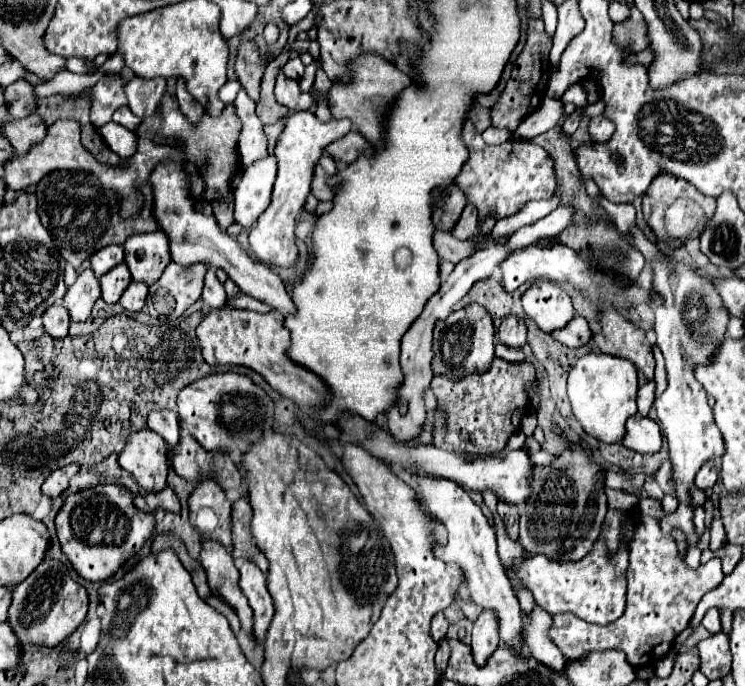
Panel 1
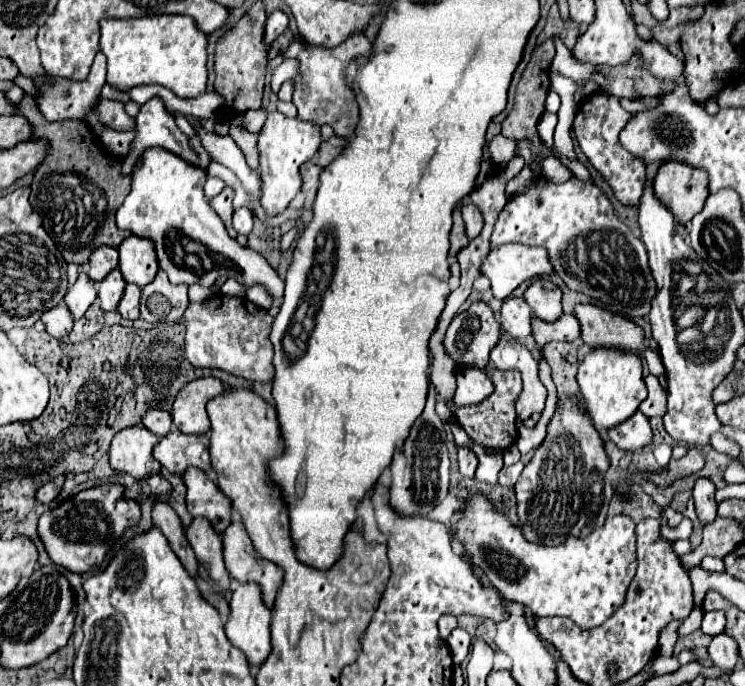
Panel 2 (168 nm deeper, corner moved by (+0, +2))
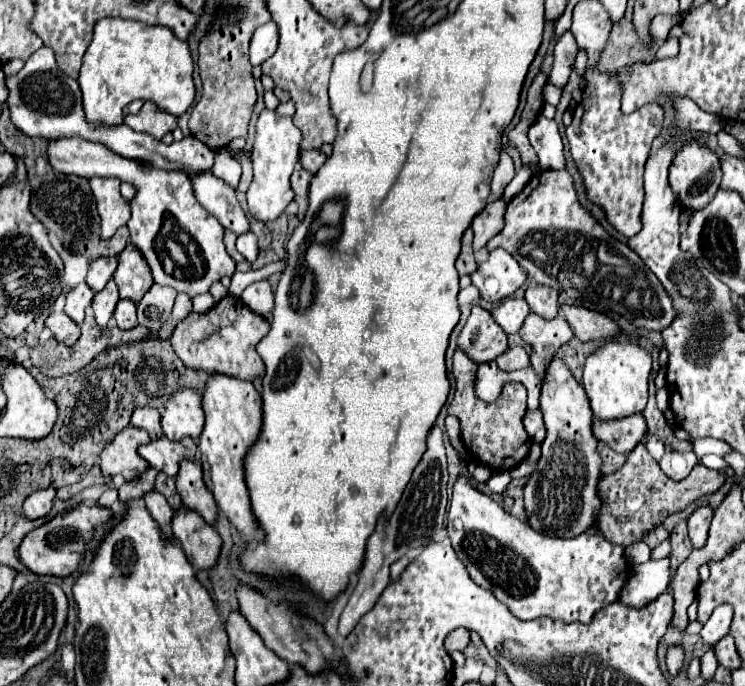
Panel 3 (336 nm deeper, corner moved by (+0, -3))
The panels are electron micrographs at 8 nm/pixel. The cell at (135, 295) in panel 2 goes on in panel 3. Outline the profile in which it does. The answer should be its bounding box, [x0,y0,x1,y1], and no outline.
[115,300,137,330]

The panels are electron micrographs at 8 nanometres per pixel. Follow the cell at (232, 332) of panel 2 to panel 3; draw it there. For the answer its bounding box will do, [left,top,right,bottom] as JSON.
[171,296,269,382]

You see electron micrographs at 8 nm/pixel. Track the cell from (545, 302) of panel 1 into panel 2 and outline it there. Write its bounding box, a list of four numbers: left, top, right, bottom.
[523,279,563,321]

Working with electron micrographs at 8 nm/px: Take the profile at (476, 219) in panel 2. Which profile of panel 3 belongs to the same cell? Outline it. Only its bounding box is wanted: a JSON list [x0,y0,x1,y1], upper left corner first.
[471,198,505,250]

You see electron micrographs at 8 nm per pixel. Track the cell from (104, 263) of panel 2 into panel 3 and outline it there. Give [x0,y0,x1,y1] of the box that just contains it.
[87,258,117,292]

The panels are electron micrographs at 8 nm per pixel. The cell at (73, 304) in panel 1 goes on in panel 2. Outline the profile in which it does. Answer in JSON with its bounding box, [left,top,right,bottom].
[63,273,97,319]

